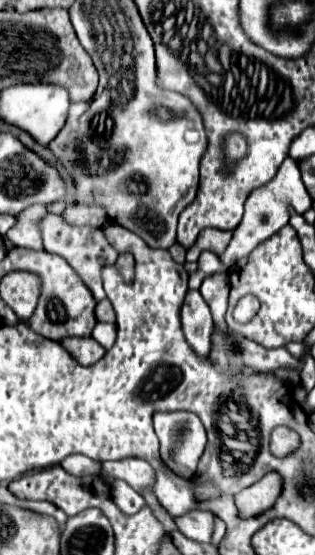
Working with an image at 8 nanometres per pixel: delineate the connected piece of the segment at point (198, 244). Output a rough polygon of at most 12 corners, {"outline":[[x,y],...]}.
{"outline":[[205,228],[186,260],[196,262],[205,250],[222,254],[232,232]]}

